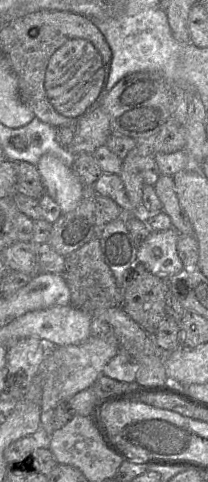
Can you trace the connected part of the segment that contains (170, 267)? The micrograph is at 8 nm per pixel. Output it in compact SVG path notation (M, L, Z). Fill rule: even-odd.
M172 227L168 230L151 232L138 246L137 261L162 279L181 272L184 267L177 252L179 233Z

